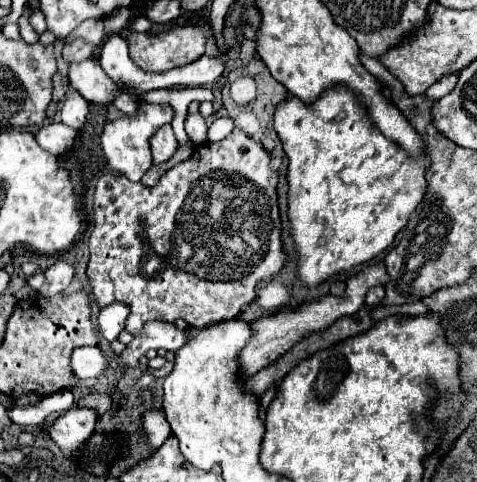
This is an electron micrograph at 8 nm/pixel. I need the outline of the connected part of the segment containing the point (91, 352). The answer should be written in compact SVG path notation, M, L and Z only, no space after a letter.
M76 348L72 354L72 370L78 378L92 378L104 374L108 368L108 358L102 348Z

